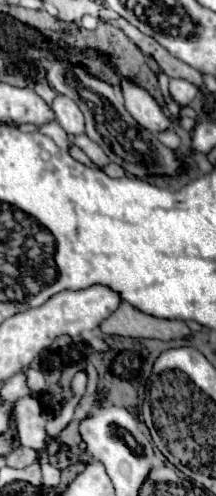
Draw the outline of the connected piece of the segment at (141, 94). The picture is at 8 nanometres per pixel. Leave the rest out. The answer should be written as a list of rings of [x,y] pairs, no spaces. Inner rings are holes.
[[[124,78],[120,82],[120,90],[122,90],[126,110],[132,114],[132,118],[136,118],[136,122],[140,122],[140,126],[152,130],[154,134],[170,128],[168,116],[162,112],[160,104],[144,88]]]

